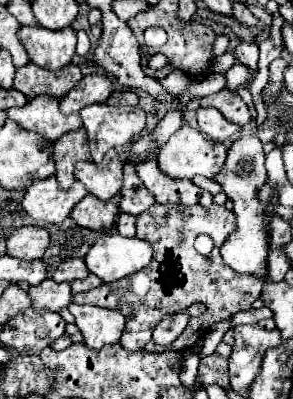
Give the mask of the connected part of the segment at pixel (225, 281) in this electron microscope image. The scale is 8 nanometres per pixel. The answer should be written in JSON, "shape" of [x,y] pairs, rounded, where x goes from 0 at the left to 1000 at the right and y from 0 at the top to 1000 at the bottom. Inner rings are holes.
{"shape":[[[526,511],[512,526],[478,536],[464,546],[471,596],[505,602],[519,617],[519,657],[451,687],[451,697],[416,697],[410,707],[348,712],[307,732],[273,732],[246,747],[253,762],[321,762],[341,772],[382,772],[410,777],[430,797],[430,822],[410,847],[410,862],[423,877],[464,882],[560,882],[560,877],[635,877],[669,862],[676,847],[696,842],[696,832],[758,802],[778,802],[819,777],[846,777],[860,757],[887,742],[894,702],[853,687],[812,687],[785,667],[765,667],[765,652],[751,647],[751,617],[778,596],[778,586],[805,571],[805,546],[792,526],[771,526],[765,516],[724,511],[717,521],[696,521],[683,511],[628,521],[628,516],[539,516]],[[676,586],[710,586],[730,602],[724,637],[696,647],[669,632],[662,602]],[[662,757],[689,757],[710,767],[703,787],[648,797],[628,832],[580,862],[580,867],[539,867],[519,857],[519,827],[532,812],[567,792],[594,782],[628,782]]]}

